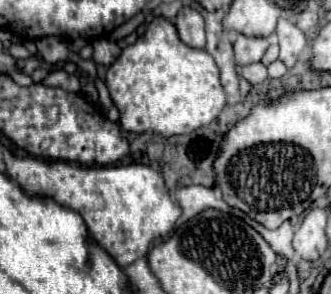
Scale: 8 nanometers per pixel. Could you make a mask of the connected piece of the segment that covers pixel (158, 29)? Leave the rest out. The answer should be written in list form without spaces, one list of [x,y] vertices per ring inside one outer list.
[[[156,17],[136,43],[122,49],[106,73],[106,87],[120,111],[124,131],[154,131],[164,137],[186,135],[212,123],[226,103],[214,57],[180,41],[172,21]]]

